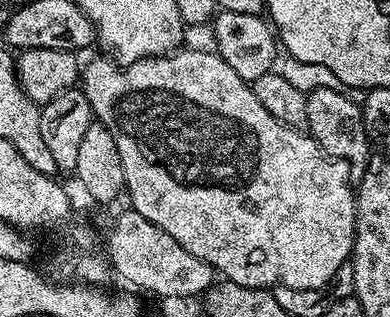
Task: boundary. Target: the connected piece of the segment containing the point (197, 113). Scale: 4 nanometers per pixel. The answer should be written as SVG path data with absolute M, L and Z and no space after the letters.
M179 49L173 53L159 55L153 59L138 59L134 63L123 65L113 58L94 59L85 64L80 75L80 90L88 97L88 105L94 110L97 122L112 133L116 141L116 150L120 152L120 165L124 165L125 194L130 195L129 206L140 217L148 217L152 225L164 229L168 237L180 241L188 253L208 261L215 272L223 280L244 285L245 287L261 287L273 289L279 285L292 289L323 289L326 283L335 278L338 270L351 258L354 250L354 230L356 229L356 191L352 186L352 172L349 163L331 159L306 131L298 131L294 127L285 127L256 97L253 86L245 83L213 50L186 51Z

